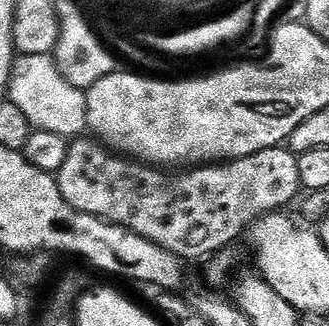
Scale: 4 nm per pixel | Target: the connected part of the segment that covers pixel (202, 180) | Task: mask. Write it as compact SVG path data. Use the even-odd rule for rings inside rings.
M77 137L67 149L67 161L58 169L55 176L63 201L79 213L106 219L128 227L139 237L147 237L155 245L167 249L178 259L201 259L212 257L229 249L237 238L244 236L249 226L264 215L280 212L303 188L299 181L299 161L288 146L268 147L254 155L242 159L230 159L212 165L198 165L180 173L166 173L154 170L152 166L114 153L110 148L92 138Z

